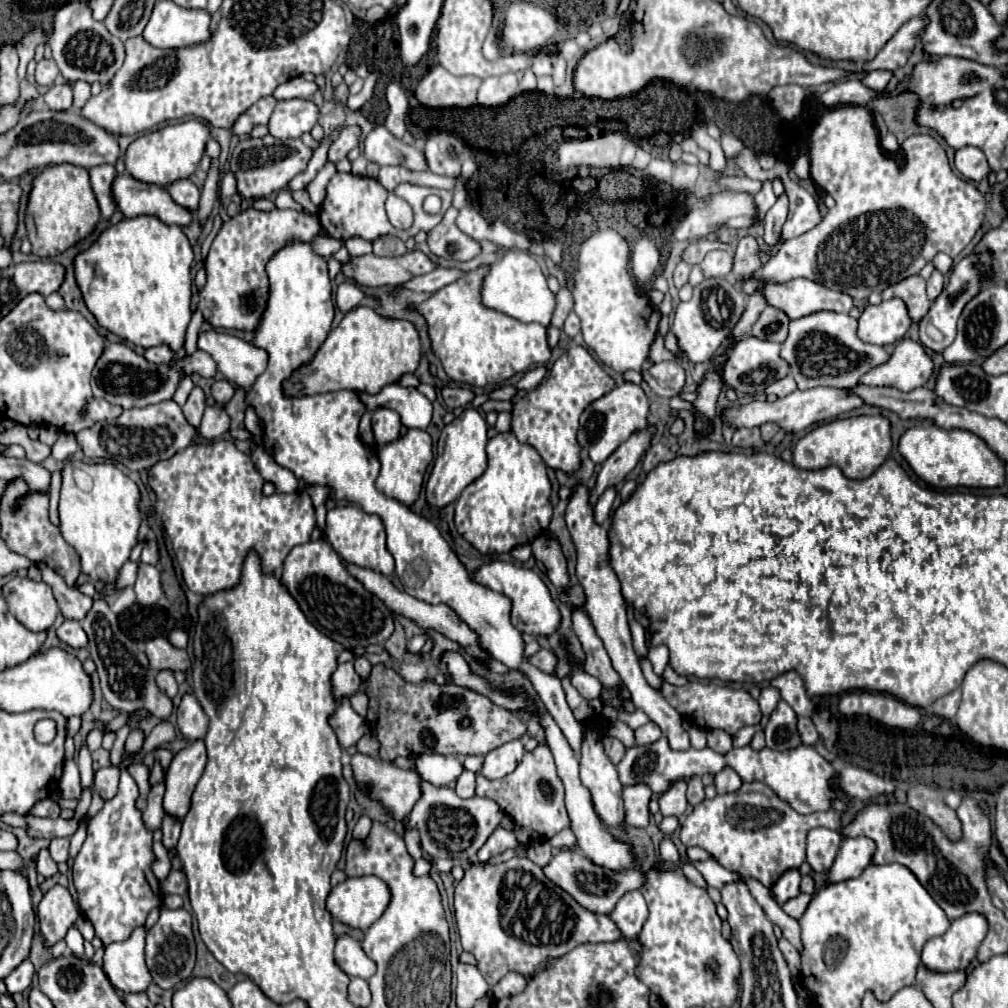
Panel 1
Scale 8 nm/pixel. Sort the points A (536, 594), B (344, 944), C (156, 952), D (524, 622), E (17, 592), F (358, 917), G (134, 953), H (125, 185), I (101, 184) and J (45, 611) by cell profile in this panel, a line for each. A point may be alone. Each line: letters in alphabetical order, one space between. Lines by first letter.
A D
B
C
E J
F
G
H
I

